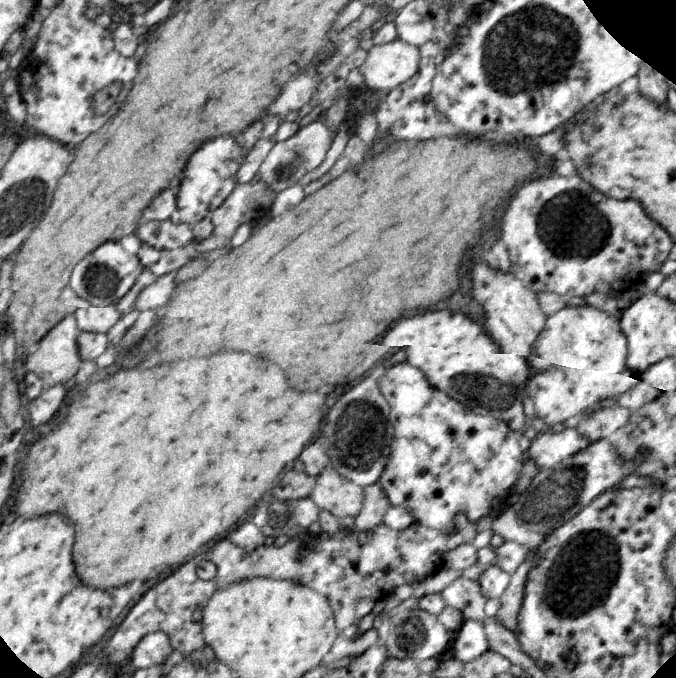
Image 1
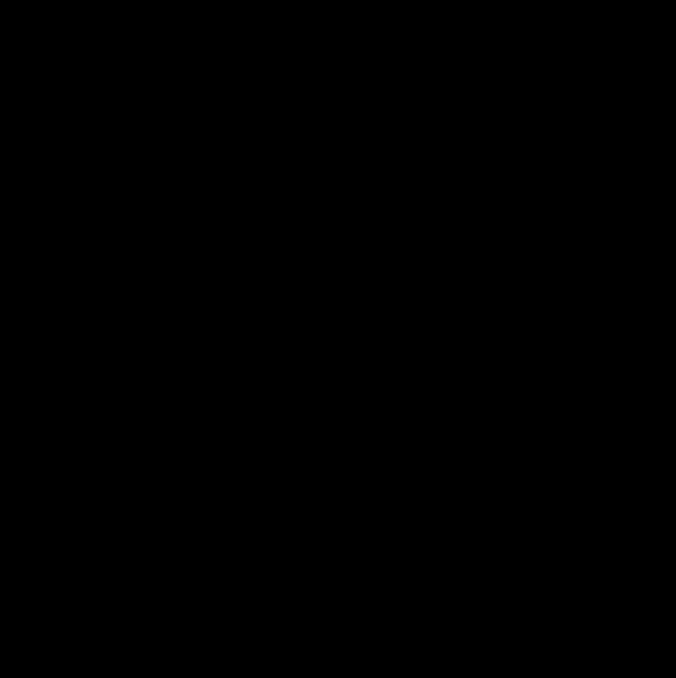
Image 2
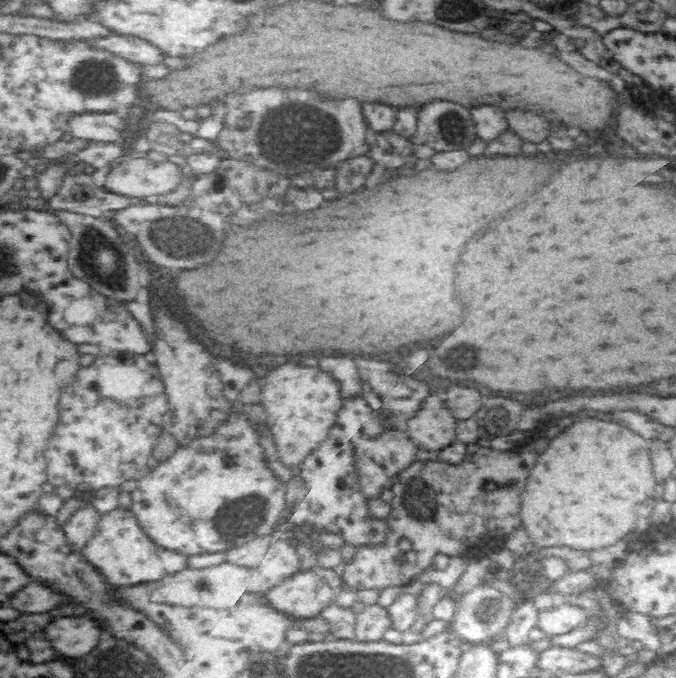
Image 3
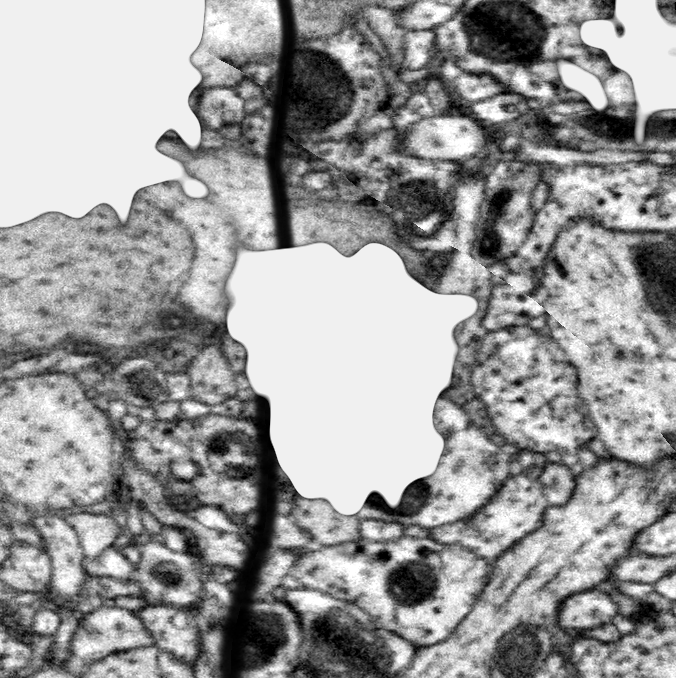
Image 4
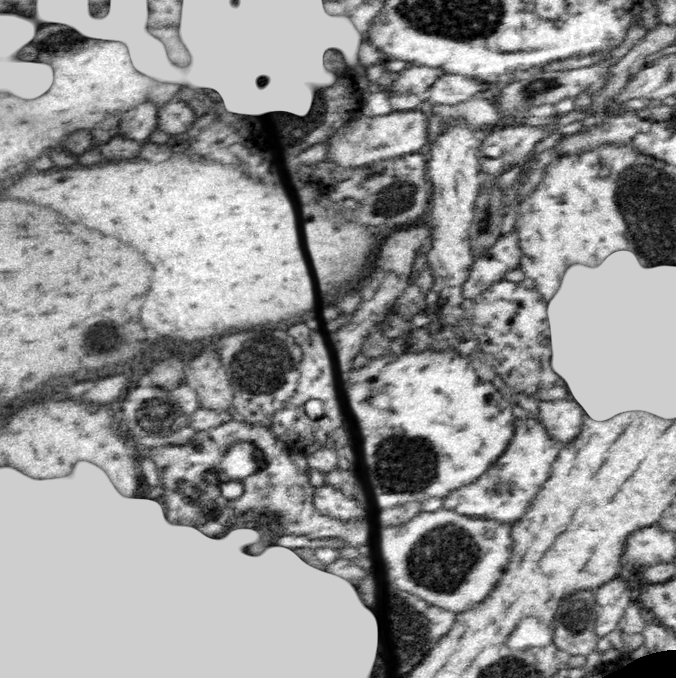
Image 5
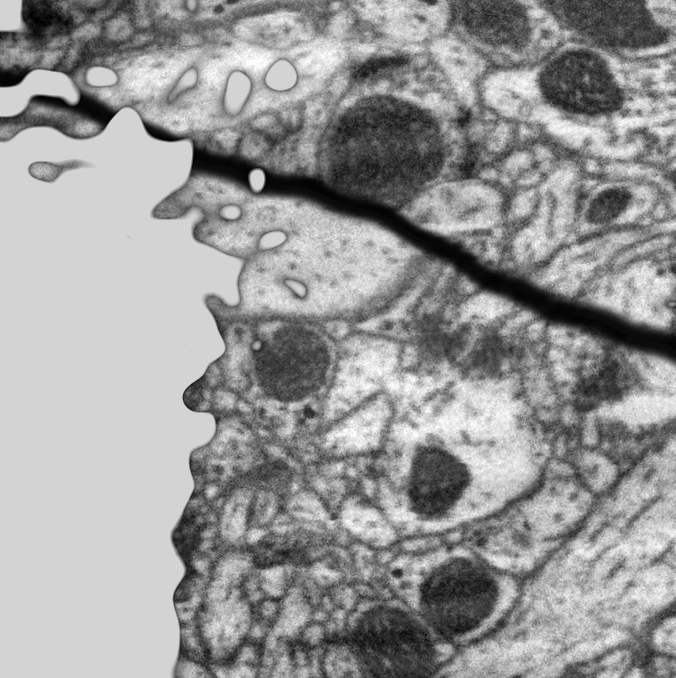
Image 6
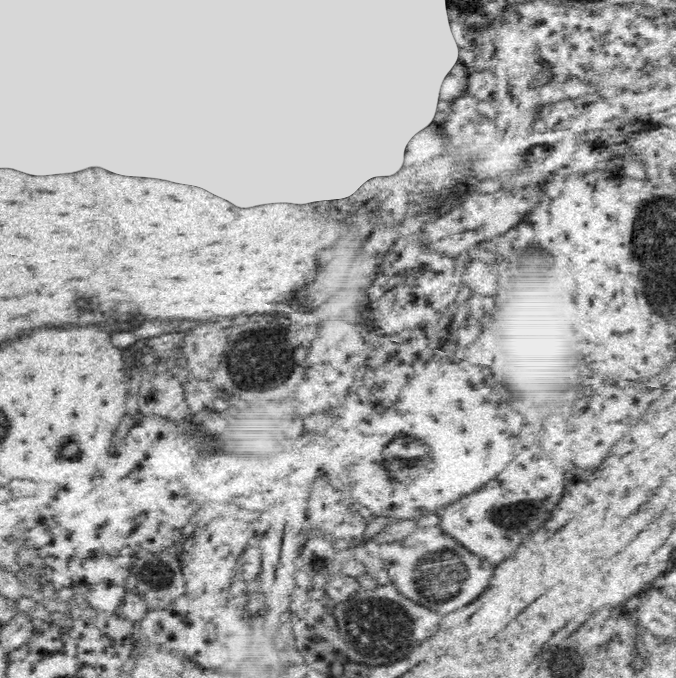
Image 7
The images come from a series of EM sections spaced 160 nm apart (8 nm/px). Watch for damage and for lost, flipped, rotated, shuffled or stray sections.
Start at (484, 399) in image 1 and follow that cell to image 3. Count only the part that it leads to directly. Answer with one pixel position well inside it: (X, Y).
(303, 403)

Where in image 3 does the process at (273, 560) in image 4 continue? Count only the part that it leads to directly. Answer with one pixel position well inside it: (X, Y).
(340, 622)

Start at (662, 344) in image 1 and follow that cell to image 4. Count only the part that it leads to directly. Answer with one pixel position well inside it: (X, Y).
(516, 507)

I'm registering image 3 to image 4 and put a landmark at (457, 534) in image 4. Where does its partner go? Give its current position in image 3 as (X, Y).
(183, 556)

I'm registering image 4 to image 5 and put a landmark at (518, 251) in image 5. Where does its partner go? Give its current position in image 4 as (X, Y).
(513, 277)

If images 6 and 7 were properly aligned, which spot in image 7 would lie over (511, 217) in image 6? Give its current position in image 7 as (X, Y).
(459, 156)

